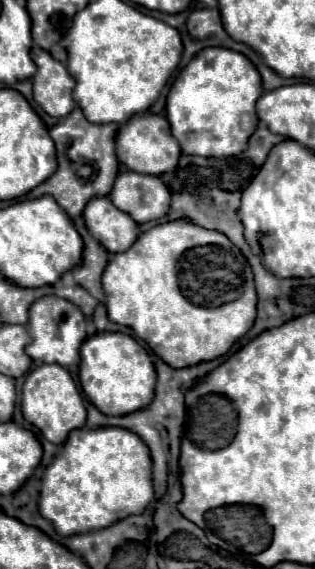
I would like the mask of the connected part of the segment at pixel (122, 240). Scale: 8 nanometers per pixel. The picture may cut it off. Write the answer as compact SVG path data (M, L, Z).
M95 197L83 211L85 225L93 239L97 239L109 253L121 253L135 243L139 225L123 211L119 211L107 197Z

